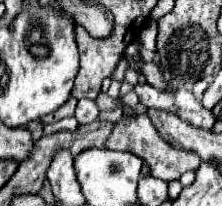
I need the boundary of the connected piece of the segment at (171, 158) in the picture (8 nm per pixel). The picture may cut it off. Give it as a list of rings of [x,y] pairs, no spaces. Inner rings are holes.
[[[140,114],[136,118],[130,118],[130,116],[124,116],[114,132],[110,134],[108,142],[106,142],[106,148],[114,151],[128,151],[134,152],[136,156],[140,156],[142,160],[148,162],[150,166],[150,174],[154,178],[162,178],[166,182],[170,180],[178,180],[186,170],[196,170],[200,166],[200,158],[192,152],[186,152],[186,150],[176,150],[172,148],[168,142],[162,140],[162,136],[158,134],[158,130],[154,130],[154,124],[150,122],[150,118],[146,114]]]

